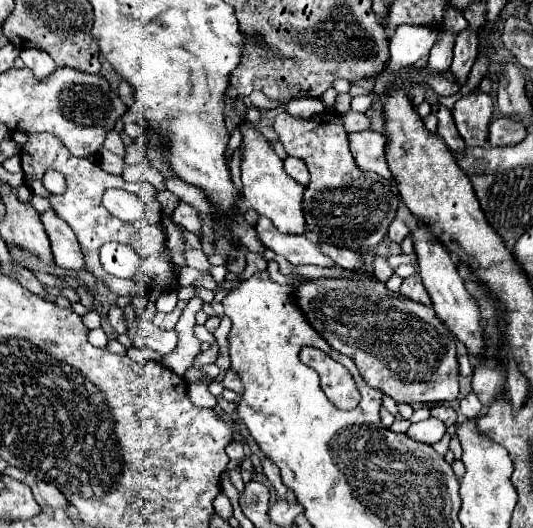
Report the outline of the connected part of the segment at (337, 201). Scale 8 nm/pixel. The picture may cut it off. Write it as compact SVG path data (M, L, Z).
M283 111L275 119L275 133L287 155L303 159L309 169L311 179L303 193L305 235L315 243L329 243L351 251L375 247L395 219L399 205L397 187L395 181L387 183L377 173L357 169L349 151L349 133L343 127L343 115L319 113L301 119Z

